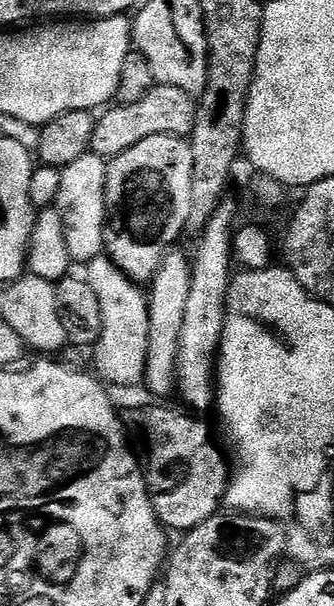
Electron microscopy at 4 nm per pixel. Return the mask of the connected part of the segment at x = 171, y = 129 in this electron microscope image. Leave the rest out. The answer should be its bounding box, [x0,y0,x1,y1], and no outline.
[89,84,198,160]

